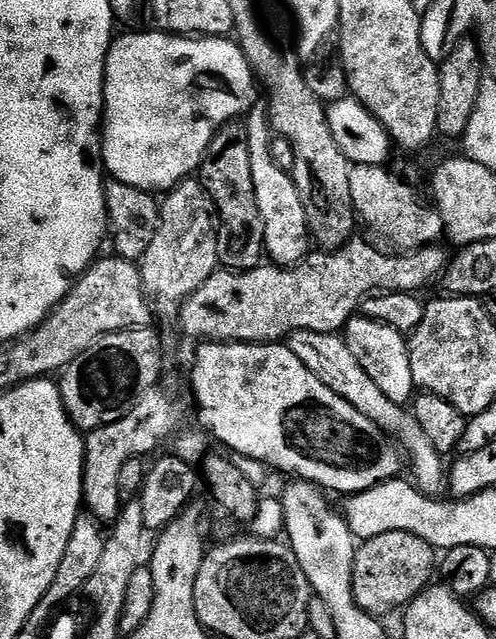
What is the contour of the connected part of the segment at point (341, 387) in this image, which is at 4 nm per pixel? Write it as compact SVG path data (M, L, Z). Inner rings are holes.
M292 332L288 337L288 347L292 354L296 354L296 358L300 358L300 362L304 362L304 366L308 366L308 370L312 370L312 374L316 374L316 378L320 378L320 382L324 382L324 386L328 386L328 390L340 394L340 398L344 398L352 407L360 410L364 418L368 418L387 436L397 441L401 451L408 457L408 472L410 468L411 474L414 475L410 476L419 491L435 498L443 495L441 492L444 492L444 481L448 476L447 465L442 465L443 453L438 452L436 446L432 446L432 441L424 435L424 429L420 422L416 422L413 411L392 402L392 398L386 397L380 391L380 386L376 386L376 382L368 378L364 366L356 362L352 350L348 350L341 335Z

